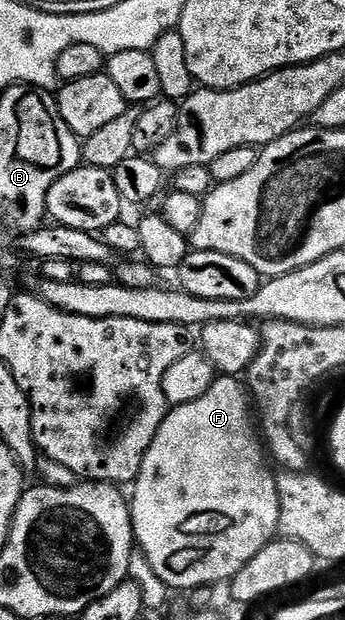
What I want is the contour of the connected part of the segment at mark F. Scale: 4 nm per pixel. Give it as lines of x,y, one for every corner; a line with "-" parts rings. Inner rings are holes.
217,376
210,389
198,401
188,402
186,405
169,410
167,417
155,435
154,441
150,445
150,449
147,450
146,457
143,458
143,465
140,466
139,476
132,487
134,495
130,497
133,536
139,550
140,547
142,549
141,554
143,558
149,561
149,565
152,567
154,573
171,590
192,589
222,581
224,583
229,582
279,532
280,502
278,501
276,475
268,467
269,460
257,428
256,431
254,429
252,419
248,413
248,407
250,411
250,399
245,384
235,376

